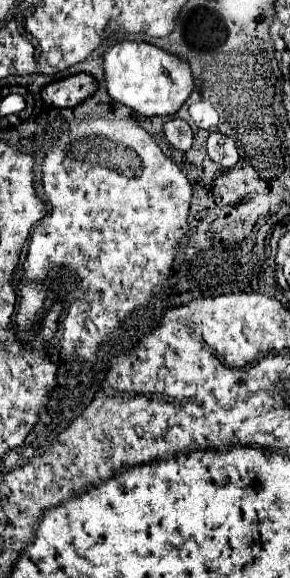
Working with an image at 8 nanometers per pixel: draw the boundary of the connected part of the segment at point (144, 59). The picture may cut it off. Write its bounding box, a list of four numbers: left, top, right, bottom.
[104,41,194,115]

